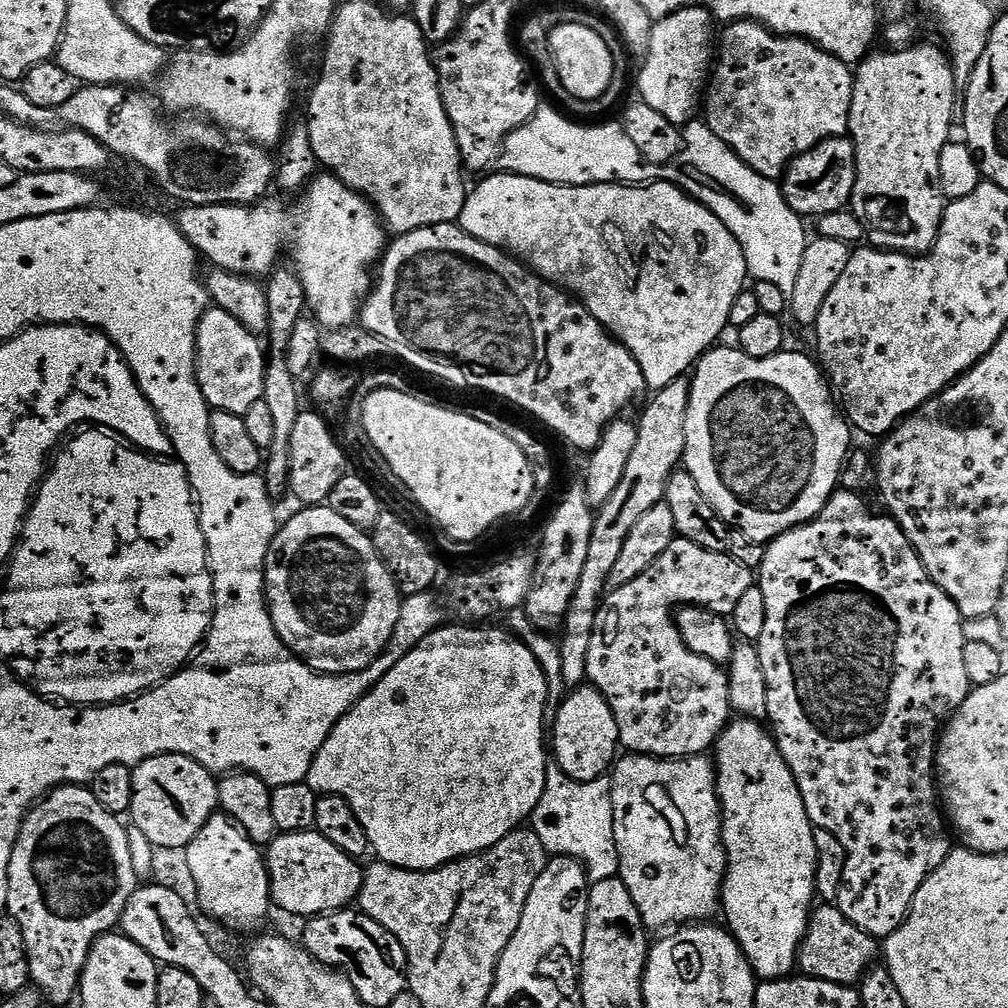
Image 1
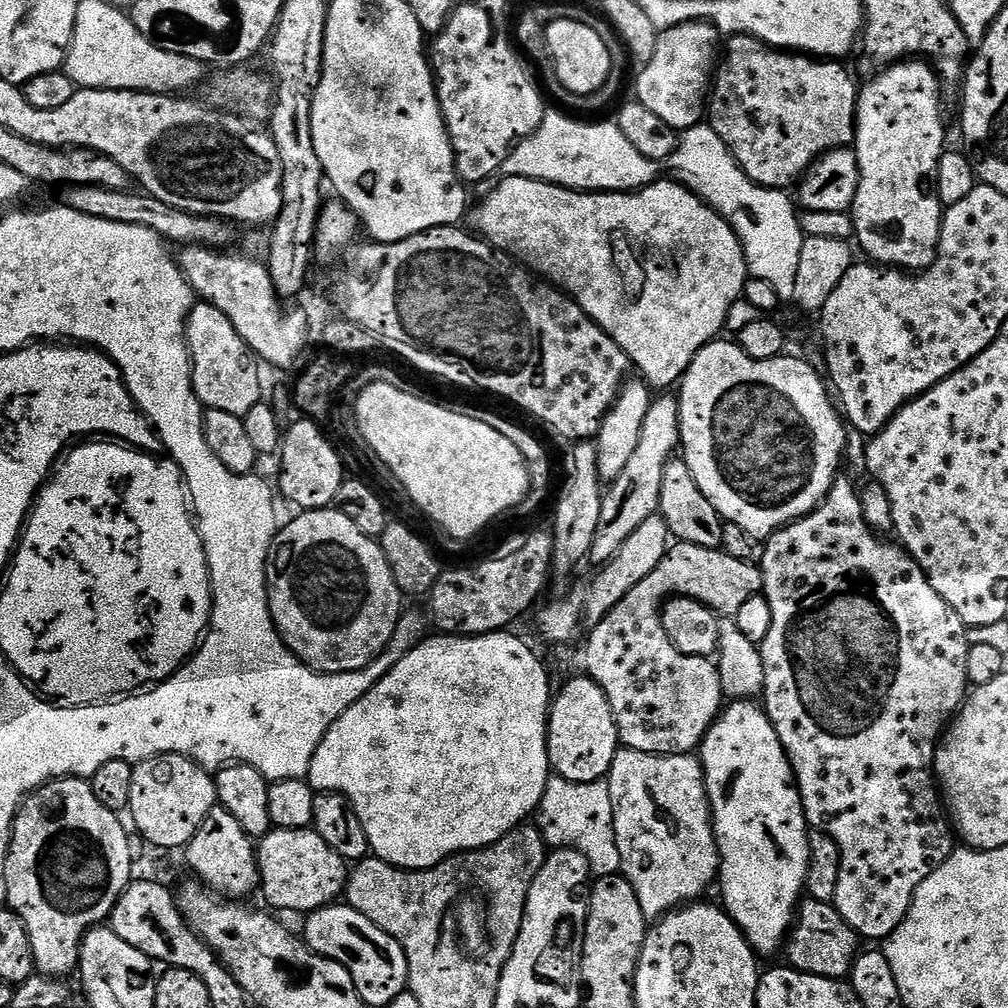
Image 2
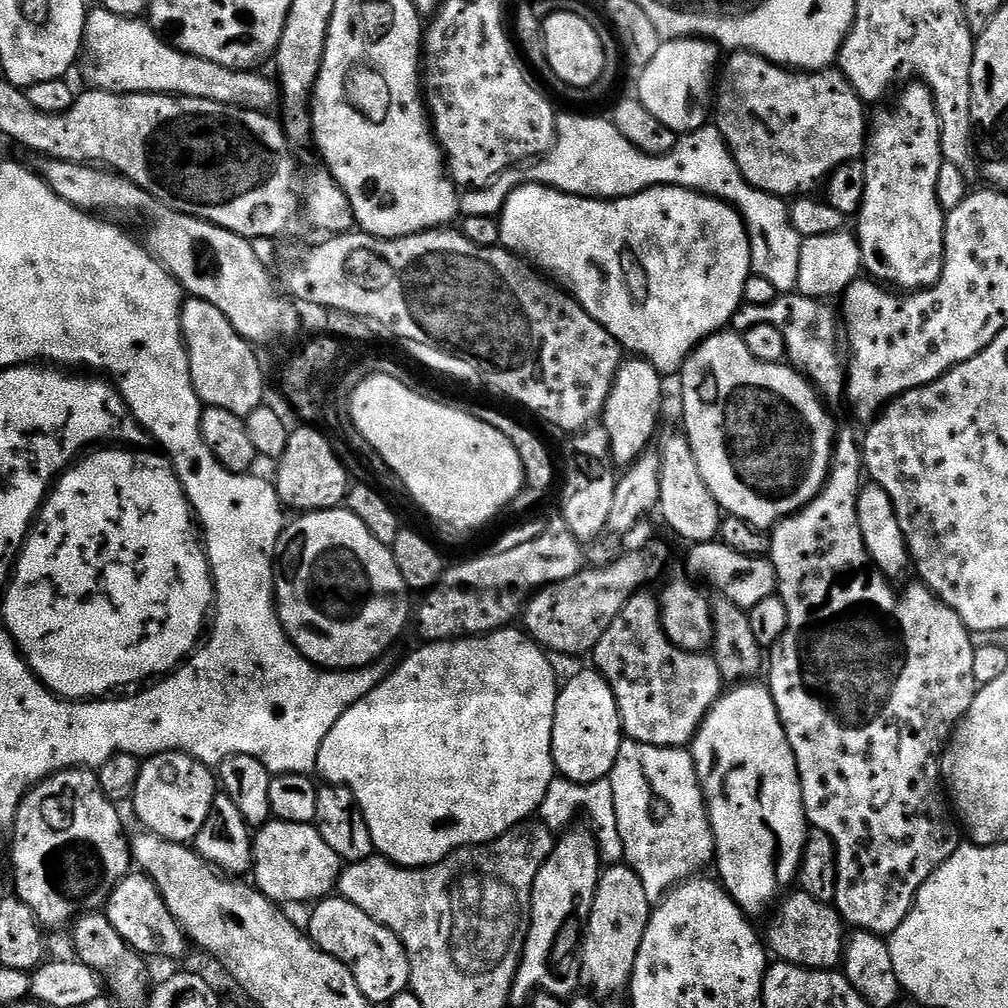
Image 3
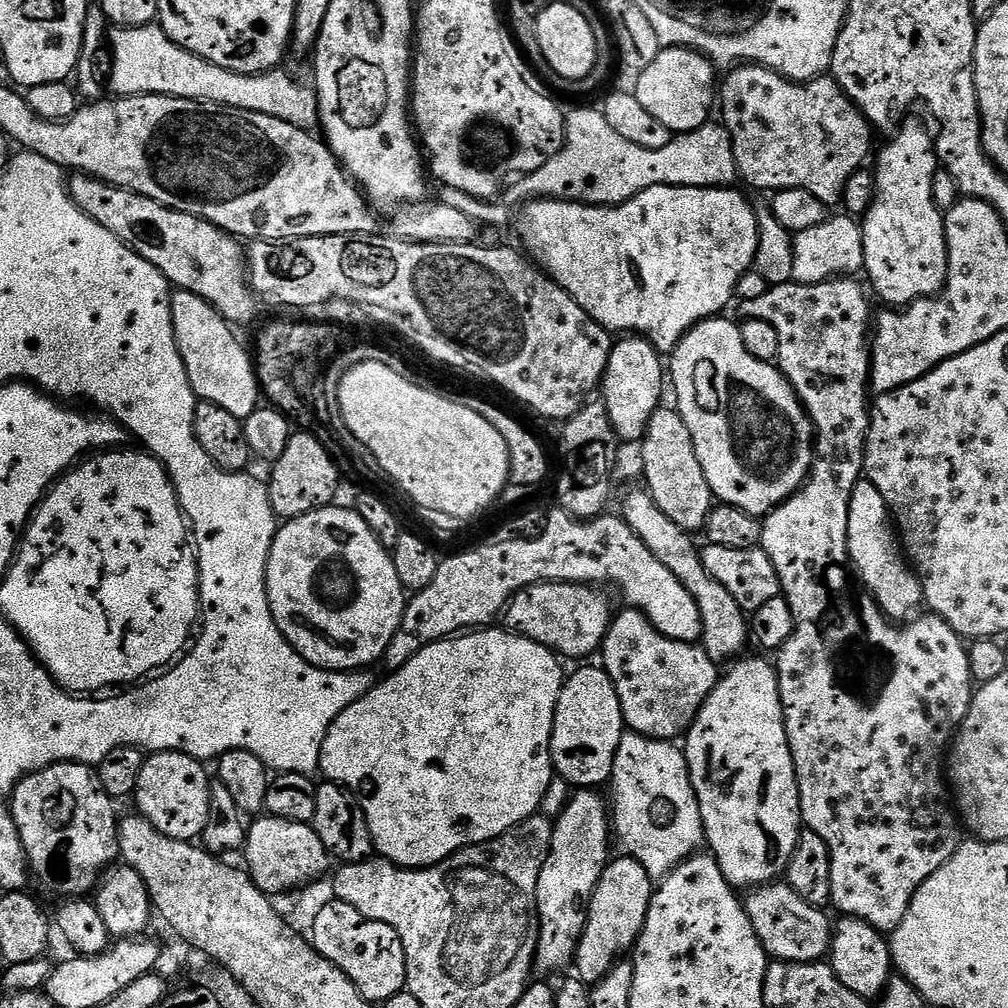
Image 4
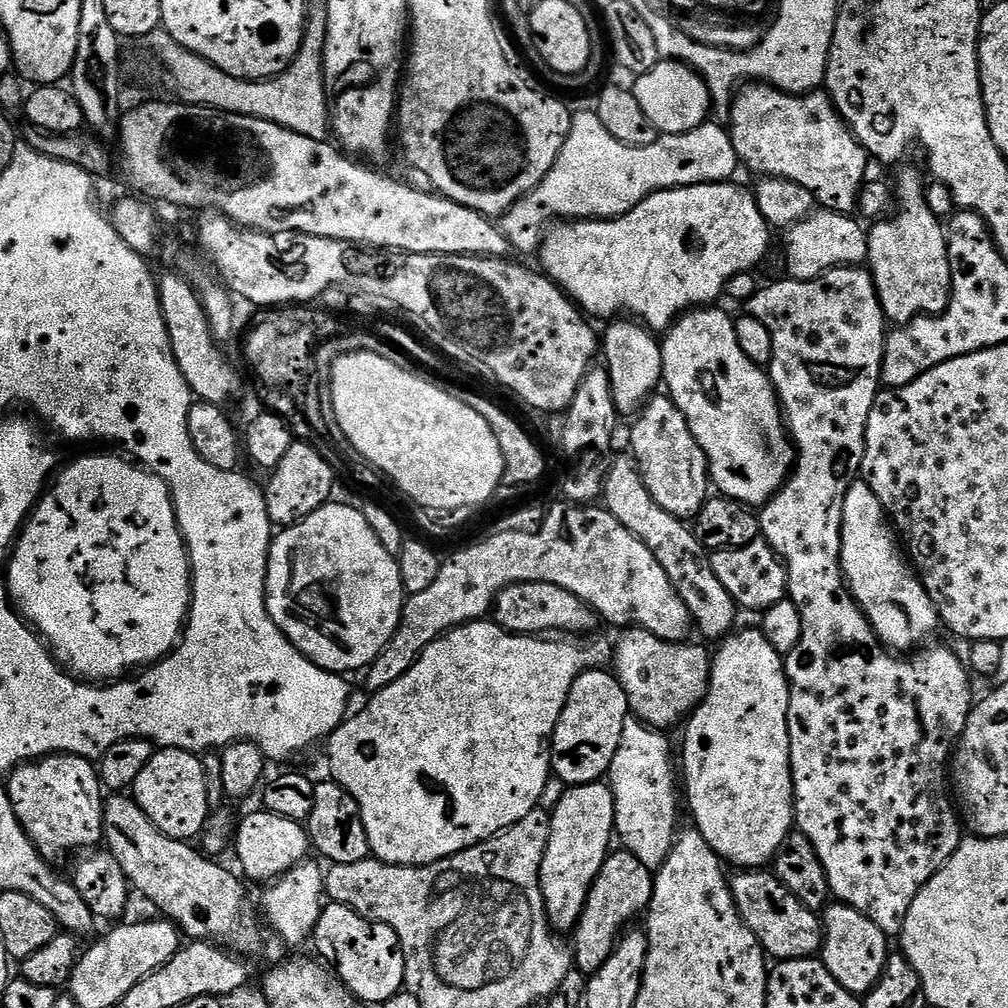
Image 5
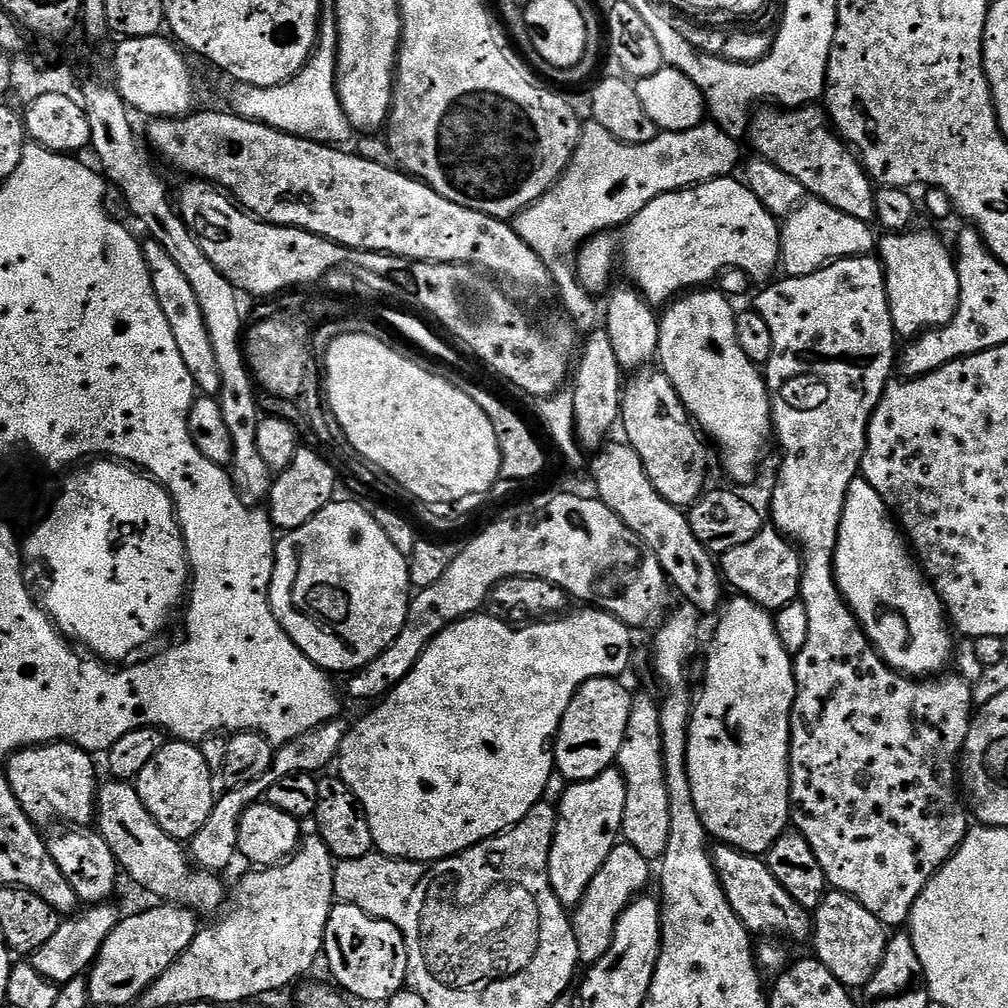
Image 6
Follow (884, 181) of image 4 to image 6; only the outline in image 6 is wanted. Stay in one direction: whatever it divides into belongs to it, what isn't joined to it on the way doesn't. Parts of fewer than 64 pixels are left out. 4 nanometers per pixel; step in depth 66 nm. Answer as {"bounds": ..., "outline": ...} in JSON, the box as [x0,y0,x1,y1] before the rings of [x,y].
{"bounds":[878,232,960,338],"outline":[[[928,232],[884,234],[878,240],[878,259],[884,266],[890,318],[897,337],[915,338],[934,328],[945,328],[960,301],[960,283],[953,253]]]}

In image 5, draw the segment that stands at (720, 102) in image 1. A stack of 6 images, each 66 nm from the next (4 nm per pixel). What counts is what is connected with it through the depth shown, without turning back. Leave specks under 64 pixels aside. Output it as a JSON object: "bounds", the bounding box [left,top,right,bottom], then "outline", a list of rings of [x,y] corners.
{"bounds":[730,82,869,214],"outline":[[[749,82],[736,89],[732,100],[732,128],[730,135],[736,151],[737,161],[744,164],[760,178],[779,178],[798,182],[814,194],[817,205],[829,212],[852,214],[857,211],[857,204],[862,187],[869,175],[868,151],[861,146],[858,138],[848,128],[848,123],[841,118],[827,91],[817,90],[797,94],[783,92],[772,84]]]}

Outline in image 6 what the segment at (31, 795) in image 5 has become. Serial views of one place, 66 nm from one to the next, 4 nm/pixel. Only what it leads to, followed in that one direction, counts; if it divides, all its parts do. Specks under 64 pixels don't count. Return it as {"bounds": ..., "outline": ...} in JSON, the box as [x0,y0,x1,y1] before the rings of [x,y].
{"bounds":[6,742,98,826],"outline":[[[57,742],[41,744],[31,748],[22,748],[12,753],[6,760],[8,785],[14,798],[22,806],[22,810],[37,826],[56,824],[61,820],[64,826],[88,826],[93,823],[96,814],[96,794],[98,779],[96,780],[96,764],[93,753],[84,752],[78,746]]]}

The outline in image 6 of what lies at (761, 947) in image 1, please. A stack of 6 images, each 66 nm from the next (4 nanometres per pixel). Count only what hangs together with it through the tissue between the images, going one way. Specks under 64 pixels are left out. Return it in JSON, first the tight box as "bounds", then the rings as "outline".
{"bounds":[688,594,796,857],"outline":[[[739,594],[723,605],[716,637],[708,648],[704,693],[697,695],[688,727],[688,773],[698,818],[713,841],[729,844],[750,856],[763,857],[789,827],[790,770],[788,751],[792,737],[792,707],[796,701],[794,658],[782,646],[773,613]]]}

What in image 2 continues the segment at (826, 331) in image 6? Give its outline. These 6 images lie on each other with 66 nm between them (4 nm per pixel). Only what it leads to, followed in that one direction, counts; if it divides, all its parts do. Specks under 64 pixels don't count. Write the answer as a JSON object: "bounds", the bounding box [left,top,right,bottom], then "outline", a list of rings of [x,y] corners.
{"bounds":[758,478,970,942],"outline":[[[844,478],[837,479],[824,501],[808,516],[779,528],[767,537],[764,557],[758,565],[764,576],[762,594],[770,602],[772,622],[770,634],[758,646],[762,654],[762,666],[766,666],[766,682],[762,707],[768,713],[770,722],[786,750],[796,775],[796,785],[800,787],[800,797],[804,803],[804,813],[809,825],[817,832],[825,832],[840,851],[840,873],[838,874],[838,894],[834,901],[838,914],[853,928],[857,937],[864,936],[868,942],[883,942],[906,918],[918,886],[954,851],[953,833],[950,820],[938,791],[938,781],[934,775],[936,745],[940,743],[950,721],[960,711],[970,692],[968,683],[969,629],[958,618],[954,606],[930,586],[926,574],[918,562],[904,551],[899,543],[887,544],[873,529],[869,528],[862,514],[862,502],[857,489]]]}

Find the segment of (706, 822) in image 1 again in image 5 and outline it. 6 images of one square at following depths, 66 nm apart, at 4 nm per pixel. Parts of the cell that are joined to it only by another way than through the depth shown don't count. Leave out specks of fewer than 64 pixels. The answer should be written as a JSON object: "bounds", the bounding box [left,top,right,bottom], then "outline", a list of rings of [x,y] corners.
{"bounds":[606,718,682,870],"outline":[[[629,718],[627,722],[622,726],[622,738],[618,742],[618,750],[614,754],[614,762],[610,767],[608,767],[608,774],[606,777],[607,783],[612,789],[612,793],[616,795],[616,830],[615,835],[618,837],[622,843],[623,851],[634,854],[634,858],[638,858],[638,862],[642,862],[642,866],[651,868],[653,870],[659,870],[662,865],[666,862],[666,858],[672,852],[672,846],[676,843],[676,838],[678,835],[678,827],[676,828],[676,823],[680,820],[680,808],[682,812],[682,800],[676,797],[676,788],[678,792],[678,772],[672,769],[672,748],[668,745],[668,740],[663,731],[657,730],[655,728],[649,728],[643,720],[638,720],[635,718]]]}

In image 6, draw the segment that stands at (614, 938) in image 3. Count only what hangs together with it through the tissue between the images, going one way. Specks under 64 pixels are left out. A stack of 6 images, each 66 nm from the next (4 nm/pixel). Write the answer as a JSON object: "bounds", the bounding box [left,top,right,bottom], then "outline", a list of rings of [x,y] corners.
{"bounds":[570,842,654,966],"outline":[[[617,842],[610,850],[610,858],[594,874],[594,882],[586,890],[586,894],[581,898],[571,913],[570,919],[574,938],[578,942],[578,954],[580,963],[584,966],[596,964],[610,950],[610,942],[614,942],[614,930],[618,918],[629,908],[633,900],[637,899],[645,891],[648,879],[654,876],[653,865],[645,856],[638,854],[634,846],[626,842]]]}

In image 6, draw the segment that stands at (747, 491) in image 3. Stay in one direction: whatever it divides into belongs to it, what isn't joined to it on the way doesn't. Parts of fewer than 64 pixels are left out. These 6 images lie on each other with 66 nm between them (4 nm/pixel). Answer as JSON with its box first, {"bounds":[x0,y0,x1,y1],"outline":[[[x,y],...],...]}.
{"bounds":[658,290,774,484],"outline":[[[712,290],[689,291],[663,309],[660,316],[658,364],[666,378],[674,382],[674,390],[678,390],[678,398],[682,398],[689,416],[709,437],[712,435],[720,443],[725,474],[736,484],[752,484],[760,472],[760,463],[768,447],[774,444],[772,397],[768,394],[768,381],[761,369],[752,364],[750,358],[742,354],[742,346],[738,346],[738,312],[732,309],[733,301],[719,290],[708,291]]]}

